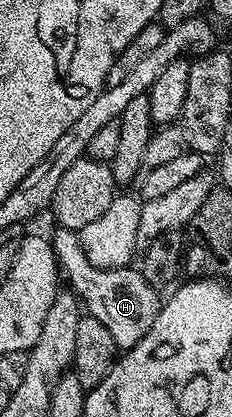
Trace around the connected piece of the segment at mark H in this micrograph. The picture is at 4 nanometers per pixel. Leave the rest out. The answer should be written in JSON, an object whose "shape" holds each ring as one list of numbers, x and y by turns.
{"shape":[[56,229,56,234,50,235,51,247,55,249,55,258,60,264,62,273,71,283,70,289,76,298,81,300,81,306,90,317,101,320,113,336,116,347,126,352,134,348,153,328,153,320,157,320,161,298,160,291,151,286,145,280,142,272,135,268,124,268,122,270,102,270,89,260,83,251,83,245,79,242,76,231]]}

